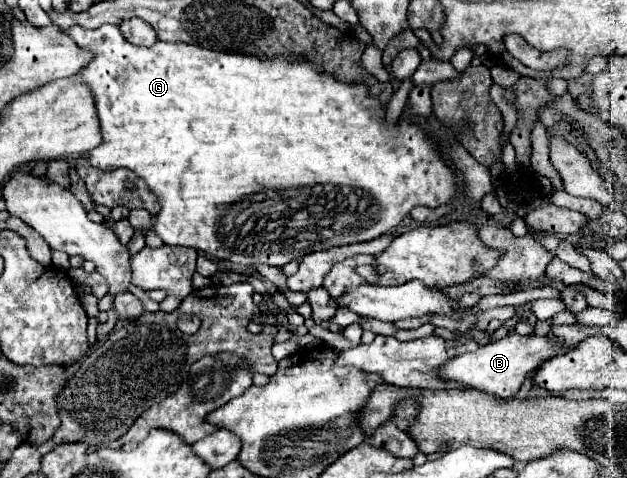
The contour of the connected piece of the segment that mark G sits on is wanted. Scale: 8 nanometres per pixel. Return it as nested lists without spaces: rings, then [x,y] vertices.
[[[72,25],[68,29],[64,27],[58,29],[66,33],[70,39],[74,39],[80,45],[80,49],[92,53],[90,63],[84,69],[80,69],[78,75],[94,95],[102,143],[92,151],[88,151],[84,157],[92,167],[100,167],[106,171],[126,167],[146,181],[148,189],[156,195],[160,203],[160,211],[154,215],[152,231],[166,245],[194,247],[206,251],[212,257],[228,259],[238,265],[266,263],[282,267],[292,259],[300,261],[300,257],[312,251],[324,251],[336,245],[352,245],[382,235],[390,235],[396,231],[400,221],[410,213],[414,205],[420,203],[434,209],[444,205],[454,193],[454,173],[446,167],[434,143],[426,139],[424,131],[418,125],[408,123],[404,119],[400,119],[396,125],[386,125],[382,113],[384,109],[380,109],[380,103],[372,101],[372,97],[368,97],[368,93],[364,93],[360,85],[340,85],[340,81],[332,81],[332,77],[316,73],[312,65],[304,65],[302,61],[284,61],[284,57],[258,59],[236,53],[216,53],[190,43],[156,41],[152,47],[138,47],[122,37],[118,25],[102,25],[98,29],[84,29],[80,25]]]

